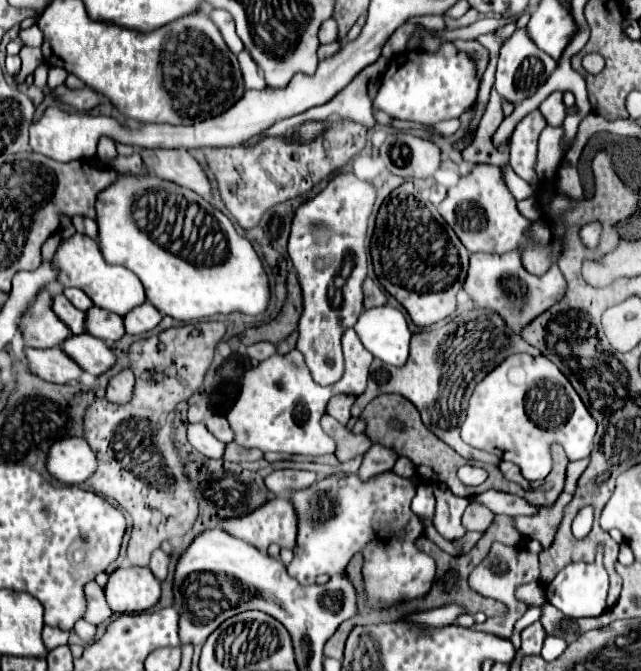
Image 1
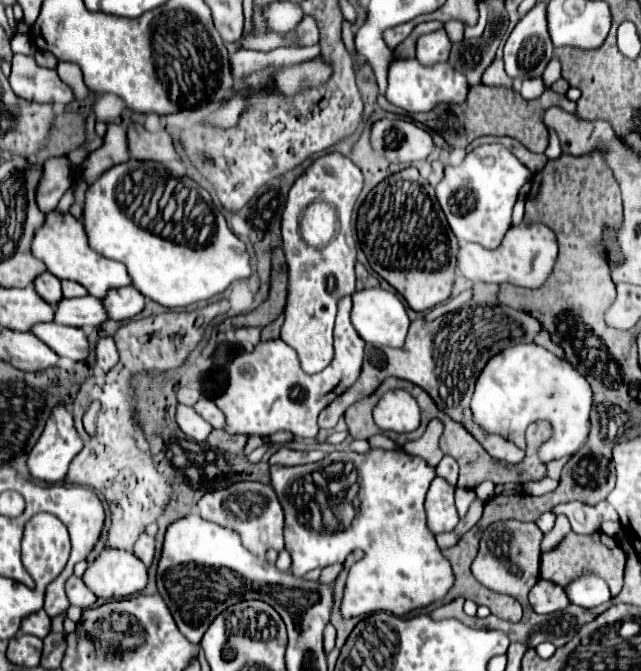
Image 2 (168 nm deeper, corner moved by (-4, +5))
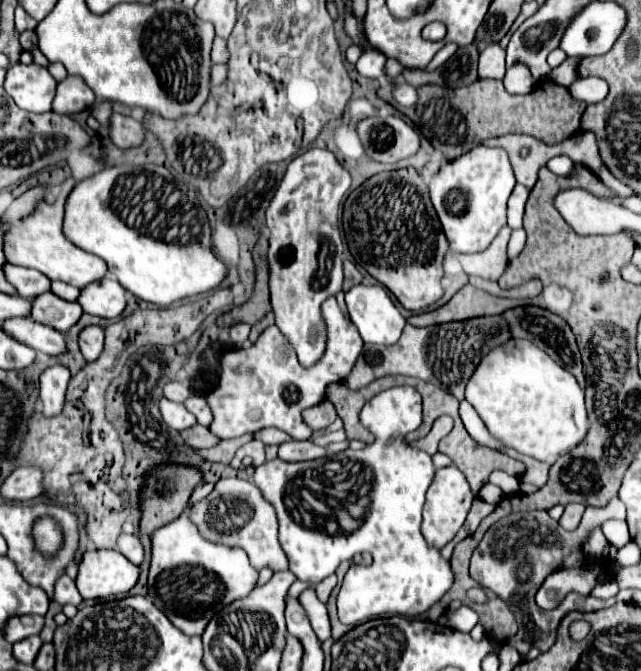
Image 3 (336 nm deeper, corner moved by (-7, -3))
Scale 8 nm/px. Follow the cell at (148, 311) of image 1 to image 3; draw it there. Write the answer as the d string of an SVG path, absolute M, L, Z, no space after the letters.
M101 278L99 282L91 282L81 288L77 302L87 314L101 318L117 318L125 310L127 298L119 282L111 278Z

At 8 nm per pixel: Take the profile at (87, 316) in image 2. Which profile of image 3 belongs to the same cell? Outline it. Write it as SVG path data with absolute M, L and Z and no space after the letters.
M43 292L31 298L31 318L59 332L69 330L79 320L81 314L83 310L77 302L67 302L51 292Z

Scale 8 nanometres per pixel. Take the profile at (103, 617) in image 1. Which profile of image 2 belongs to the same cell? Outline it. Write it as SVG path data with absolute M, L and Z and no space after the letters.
M78 576L68 578L68 582L66 582L66 594L68 594L68 598L70 598L70 604L72 604L72 606L78 606L78 608L82 608L82 610L94 608L96 602L98 602L96 594L94 594L94 592L84 584L84 580L78 578Z

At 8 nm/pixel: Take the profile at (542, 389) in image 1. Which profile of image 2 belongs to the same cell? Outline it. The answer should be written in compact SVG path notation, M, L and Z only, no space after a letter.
M520 344L496 354L480 372L472 396L474 422L488 434L498 434L522 450L526 450L526 428L536 420L548 420L554 434L540 450L540 454L546 454L546 462L572 456L586 444L590 434L590 410L592 390L586 378L576 374L566 360L538 344Z

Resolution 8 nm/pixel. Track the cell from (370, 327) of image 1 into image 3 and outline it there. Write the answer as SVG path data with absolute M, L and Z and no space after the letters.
M357 284L345 292L345 302L363 342L387 346L399 340L407 320L381 286Z

